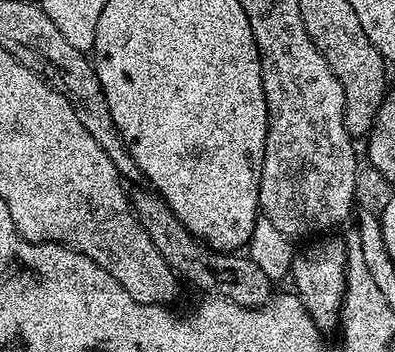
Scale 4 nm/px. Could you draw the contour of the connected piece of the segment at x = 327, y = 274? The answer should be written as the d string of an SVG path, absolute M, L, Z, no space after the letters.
M322 236L317 240L307 241L310 243L295 253L289 273L289 277L294 278L293 289L310 314L311 323L322 332L339 329L346 290L346 244L341 237L330 237L334 236Z

